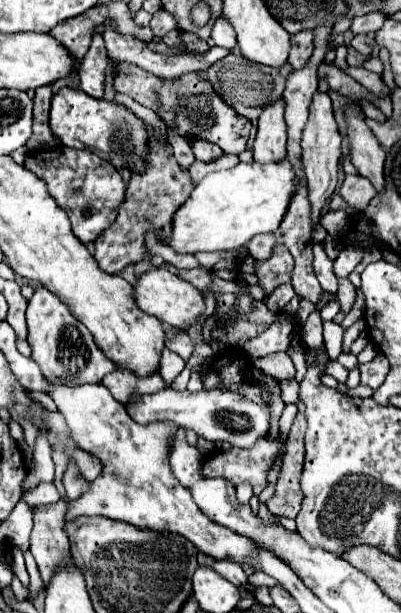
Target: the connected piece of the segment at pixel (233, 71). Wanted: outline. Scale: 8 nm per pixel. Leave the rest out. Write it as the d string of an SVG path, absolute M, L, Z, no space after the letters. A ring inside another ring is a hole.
M228 54L226 58L222 58L220 62L216 62L210 70L200 72L212 86L214 90L234 108L238 110L238 114L250 118L252 122L252 138L256 134L256 118L262 112L264 106L268 106L268 102L276 102L282 92L284 92L284 82L288 78L288 74L292 72L292 66L284 64L282 68L270 68L264 64L256 64L244 56L234 56Z

